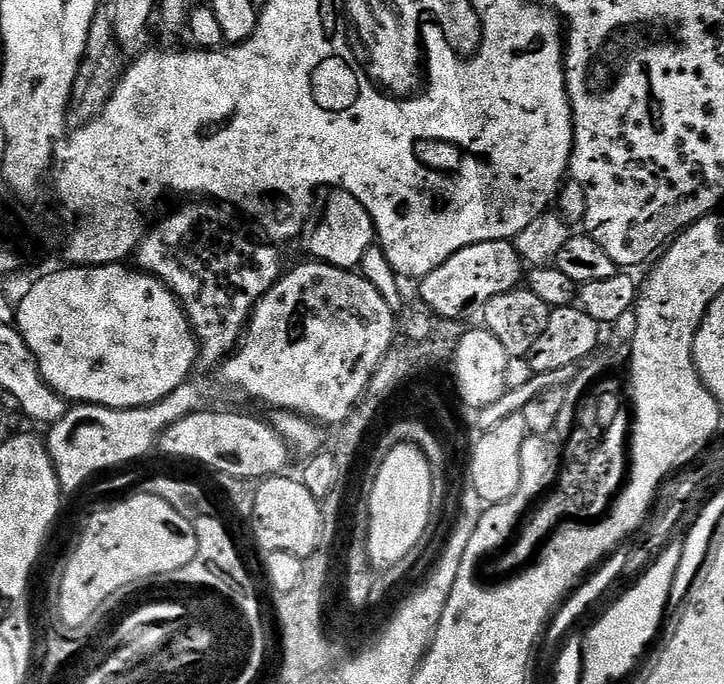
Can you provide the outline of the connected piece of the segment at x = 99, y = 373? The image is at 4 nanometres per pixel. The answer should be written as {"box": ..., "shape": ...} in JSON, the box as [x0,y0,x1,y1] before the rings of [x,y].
{"box":[14,263,198,408],"shape":[[[123,263],[102,264],[99,266],[64,266],[60,272],[50,274],[46,278],[35,282],[30,289],[30,294],[15,305],[16,318],[14,326],[22,334],[26,346],[36,355],[36,362],[40,367],[40,373],[46,383],[52,387],[52,391],[64,397],[69,402],[76,404],[100,404],[103,408],[145,408],[147,404],[158,402],[166,398],[178,386],[182,386],[189,379],[192,367],[198,364],[198,345],[192,328],[188,324],[188,316],[184,308],[177,300],[176,295],[168,289],[162,281],[155,276],[135,267],[124,268]]]}

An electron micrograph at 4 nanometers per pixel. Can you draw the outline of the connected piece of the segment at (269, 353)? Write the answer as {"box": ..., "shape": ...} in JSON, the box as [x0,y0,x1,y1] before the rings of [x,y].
{"box":[219,262,398,426],"shape":[[[307,262],[300,264],[297,268],[292,268],[283,273],[276,285],[268,291],[265,296],[252,309],[252,314],[248,318],[248,327],[244,329],[243,337],[236,346],[236,351],[219,365],[220,380],[228,388],[233,388],[236,392],[241,392],[244,396],[249,396],[252,400],[257,400],[260,404],[269,404],[272,410],[283,410],[286,412],[297,412],[300,416],[306,416],[310,420],[315,420],[321,425],[339,426],[343,424],[347,416],[352,413],[352,408],[364,397],[366,386],[370,378],[378,370],[382,358],[390,350],[392,341],[395,340],[398,331],[397,313],[388,305],[386,298],[370,286],[366,277],[360,275],[359,271],[346,268],[335,268],[329,264],[319,262]]]}

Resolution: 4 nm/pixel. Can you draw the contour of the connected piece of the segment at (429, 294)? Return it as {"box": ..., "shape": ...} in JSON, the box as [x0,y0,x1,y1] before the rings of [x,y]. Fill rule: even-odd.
{"box":[419,240,526,321],"shape":[[[491,240],[478,242],[458,250],[438,270],[430,270],[430,274],[419,277],[419,303],[430,306],[434,314],[447,320],[463,321],[464,316],[472,316],[481,311],[490,298],[503,292],[511,292],[525,279],[526,265],[521,260],[515,243],[510,240]]]}

